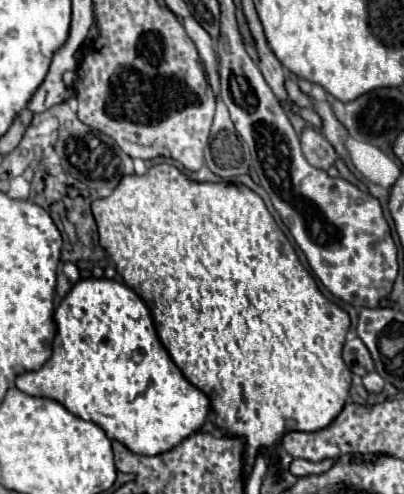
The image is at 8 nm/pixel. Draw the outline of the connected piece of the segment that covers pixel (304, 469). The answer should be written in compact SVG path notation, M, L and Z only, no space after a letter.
M296 458L296 460L292 462L292 466L290 466L290 472L296 474L296 476L312 476L312 474L320 476L320 474L328 472L336 462L338 462L336 458L322 460L322 462L310 462L310 460L300 460L300 458Z

